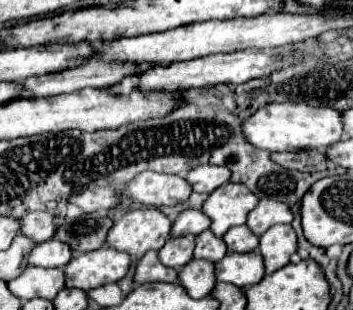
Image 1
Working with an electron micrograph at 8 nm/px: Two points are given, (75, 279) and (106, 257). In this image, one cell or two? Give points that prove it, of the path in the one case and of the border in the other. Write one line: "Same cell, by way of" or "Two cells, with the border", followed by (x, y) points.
Same cell, by way of (90, 267)

